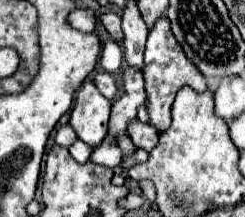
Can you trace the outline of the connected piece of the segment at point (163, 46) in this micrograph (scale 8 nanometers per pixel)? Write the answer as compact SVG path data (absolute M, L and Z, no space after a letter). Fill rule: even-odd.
M160 16L148 34L144 62L146 62L144 82L146 82L146 92L148 92L148 116L150 116L150 122L160 132L164 132L170 126L170 110L172 110L178 88L190 86L190 88L202 92L202 90L206 90L206 80L202 76L202 72L198 72L198 68L194 68L194 64L190 64L190 60L182 52L182 46L178 44L178 40L174 40L170 22L166 16Z

